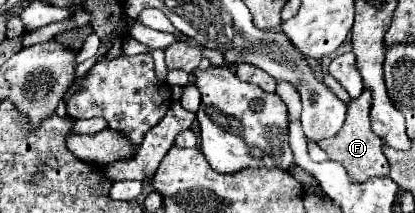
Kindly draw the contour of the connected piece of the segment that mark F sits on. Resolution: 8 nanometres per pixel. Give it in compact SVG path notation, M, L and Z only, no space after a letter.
M364 89L358 99L352 99L342 129L332 139L318 143L328 153L328 157L332 161L338 161L340 165L344 165L344 169L350 175L350 181L354 181L354 183L368 181L370 177L386 177L388 175L388 161L382 153L382 139L378 139L378 135L374 135L370 129L370 119L368 119L370 101L372 101L372 95L368 89Z

